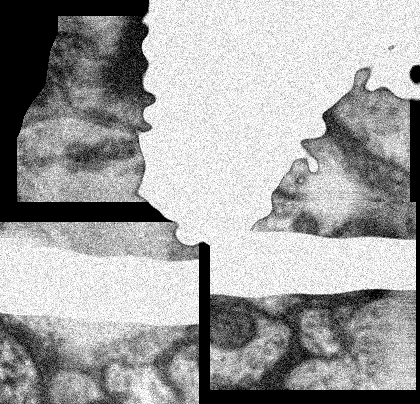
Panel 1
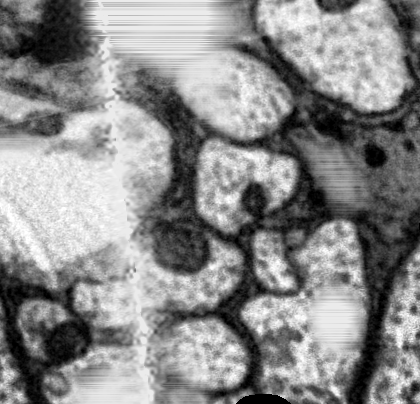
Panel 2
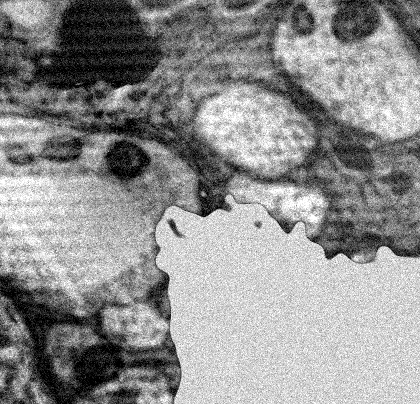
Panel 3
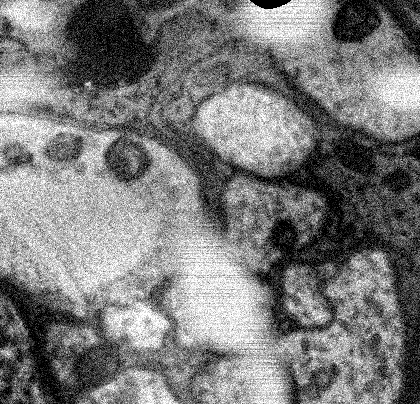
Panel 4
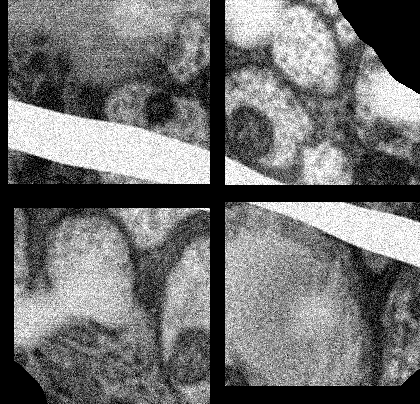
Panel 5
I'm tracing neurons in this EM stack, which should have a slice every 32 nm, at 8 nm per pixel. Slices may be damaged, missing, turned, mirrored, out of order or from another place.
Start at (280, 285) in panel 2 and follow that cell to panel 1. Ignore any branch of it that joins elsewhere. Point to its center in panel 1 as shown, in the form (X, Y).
(315, 331)

